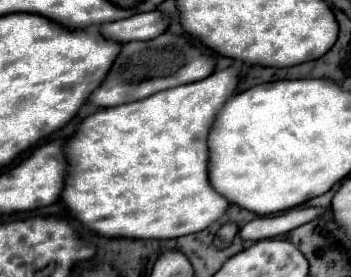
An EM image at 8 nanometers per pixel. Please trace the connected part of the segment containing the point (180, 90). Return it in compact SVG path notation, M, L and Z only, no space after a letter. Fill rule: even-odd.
M227 67L223 71L215 71L199 83L159 91L159 95L109 107L83 119L75 135L67 141L69 177L61 201L69 213L103 237L173 239L199 233L213 225L227 211L229 201L209 183L207 135L223 103L235 95L239 81L239 71L235 67Z

